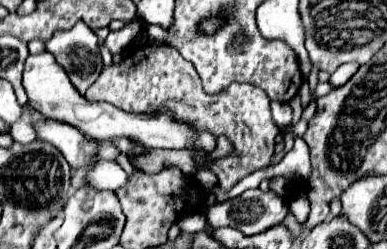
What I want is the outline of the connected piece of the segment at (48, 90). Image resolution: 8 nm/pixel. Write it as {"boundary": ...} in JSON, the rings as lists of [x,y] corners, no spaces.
{"boundary":[[[47,52],[29,56],[23,72],[23,88],[29,96],[29,106],[45,114],[47,118],[69,122],[69,126],[77,126],[81,134],[93,140],[111,140],[111,138],[137,138],[147,148],[187,148],[197,152],[213,152],[215,138],[209,132],[193,130],[187,122],[175,118],[171,110],[161,110],[153,114],[127,114],[107,102],[89,102],[85,100],[69,82],[65,70],[55,62],[55,58]]]}

